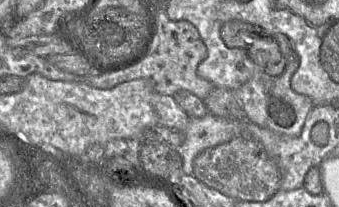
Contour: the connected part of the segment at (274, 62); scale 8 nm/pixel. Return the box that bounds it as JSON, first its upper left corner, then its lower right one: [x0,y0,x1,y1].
[232,34,314,136]

